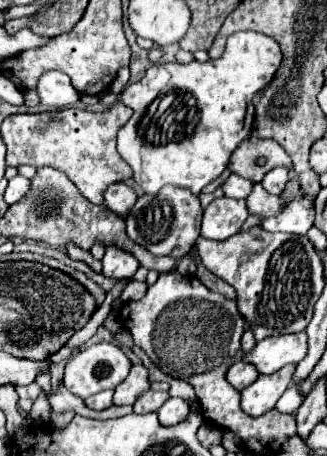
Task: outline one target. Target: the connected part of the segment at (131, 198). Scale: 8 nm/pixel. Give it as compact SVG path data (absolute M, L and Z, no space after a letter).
M118 182L118 184L110 184L110 188L106 190L106 198L104 198L104 204L116 212L118 216L126 218L130 208L136 204L138 196L134 192L132 186L124 184L124 182Z

